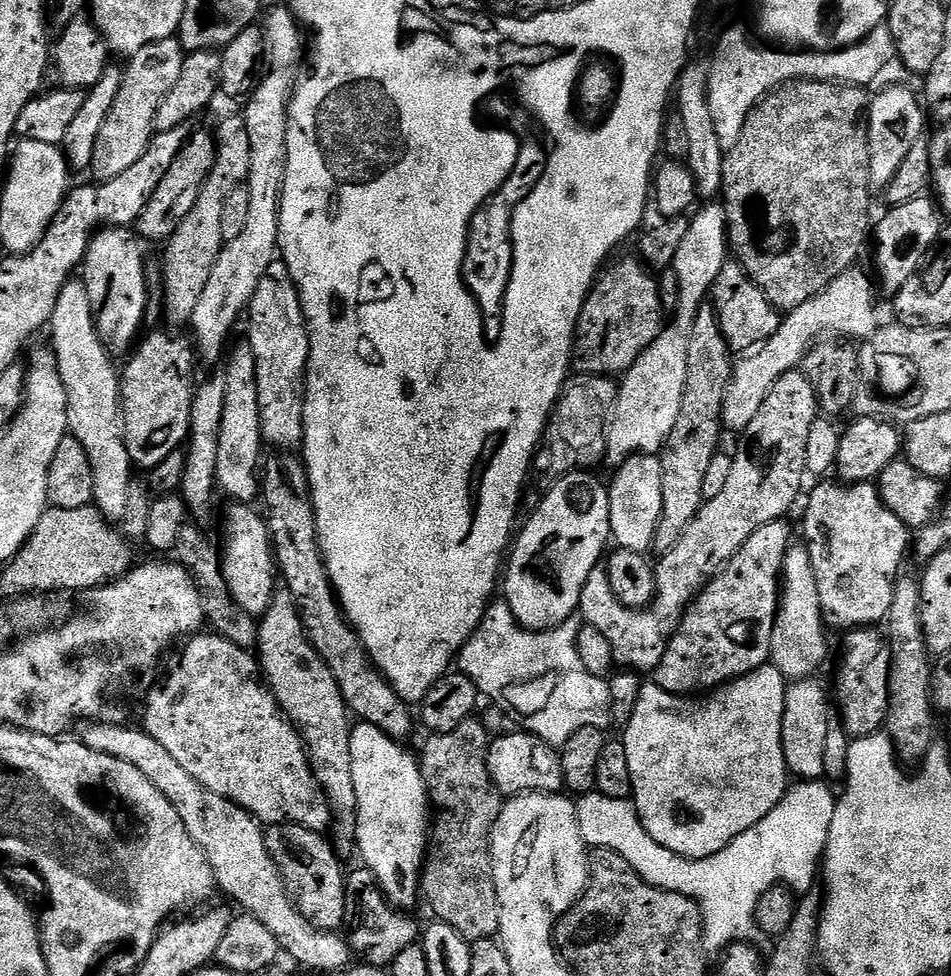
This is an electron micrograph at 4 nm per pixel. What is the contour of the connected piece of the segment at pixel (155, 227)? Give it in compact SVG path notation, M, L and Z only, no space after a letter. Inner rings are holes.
M193 131L187 144L182 146L178 158L170 162L170 170L166 170L166 178L162 178L162 183L158 185L158 190L154 190L150 202L146 202L146 210L136 219L134 228L141 241L149 240L152 244L163 245L182 226L186 214L194 210L194 202L198 202L198 194L202 194L202 186L214 166L216 157L216 138L211 131Z

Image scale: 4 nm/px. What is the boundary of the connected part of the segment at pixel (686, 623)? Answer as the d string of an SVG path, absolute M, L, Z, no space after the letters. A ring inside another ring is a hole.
M787 519L775 520L754 530L754 534L746 538L744 545L734 554L734 558L725 564L720 574L684 609L678 630L672 635L670 646L666 654L662 654L662 662L654 673L654 682L662 690L674 692L681 698L689 694L704 694L769 663L776 609L780 606L784 559L794 544L792 528L788 523Z

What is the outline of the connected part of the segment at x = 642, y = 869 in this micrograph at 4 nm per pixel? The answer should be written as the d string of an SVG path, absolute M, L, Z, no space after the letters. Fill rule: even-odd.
M805 780L796 782L785 792L784 797L750 830L738 834L734 842L727 844L718 854L707 856L701 860L688 860L684 856L674 854L674 850L666 850L646 830L640 821L640 815L635 803L631 799L619 800L606 797L600 791L589 792L581 795L575 801L578 830L582 834L585 845L589 849L609 848L614 854L626 858L630 866L650 886L661 888L667 892L677 892L688 896L700 906L700 913L704 919L704 946L709 953L720 954L729 946L737 942L755 941L758 936L756 926L756 903L766 894L766 890L777 886L792 889L793 893L803 894L817 883L818 873L822 868L824 847L828 844L830 822L834 822L834 810L837 797L827 788L827 783L820 780Z

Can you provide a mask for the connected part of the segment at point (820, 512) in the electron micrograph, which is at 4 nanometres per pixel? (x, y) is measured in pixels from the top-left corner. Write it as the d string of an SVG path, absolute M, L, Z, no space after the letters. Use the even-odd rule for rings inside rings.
M820 482L808 496L808 509L804 512L803 543L814 566L814 578L818 582L820 609L829 629L870 628L887 621L890 602L894 602L894 584L901 575L904 555L910 552L910 530L901 520L894 518L880 501L877 485L872 482L847 485L843 482Z

